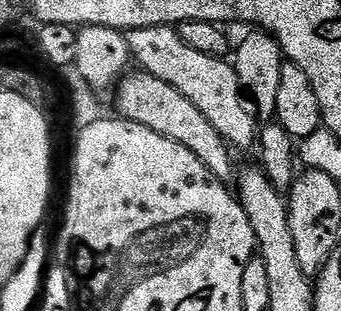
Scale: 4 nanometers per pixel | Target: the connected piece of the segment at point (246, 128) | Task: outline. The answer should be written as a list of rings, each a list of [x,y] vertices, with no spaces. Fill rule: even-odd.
[[[166,24],[153,28],[134,28],[127,33],[127,37],[131,59],[135,63],[137,60],[140,63],[137,65],[143,71],[149,72],[154,78],[162,78],[162,82],[170,82],[174,90],[186,94],[186,98],[190,98],[190,102],[194,102],[194,106],[198,106],[198,110],[210,118],[210,126],[214,126],[214,130],[218,130],[233,149],[257,147],[257,117],[250,111],[235,67],[227,59],[202,54],[202,50],[186,46],[179,31]]]

